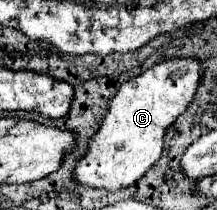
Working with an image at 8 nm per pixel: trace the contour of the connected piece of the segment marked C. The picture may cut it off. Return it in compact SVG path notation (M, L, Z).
M173 58L127 80L109 100L109 110L87 142L87 152L73 168L73 182L107 192L133 186L163 152L163 134L185 112L201 78L201 66L191 58Z

